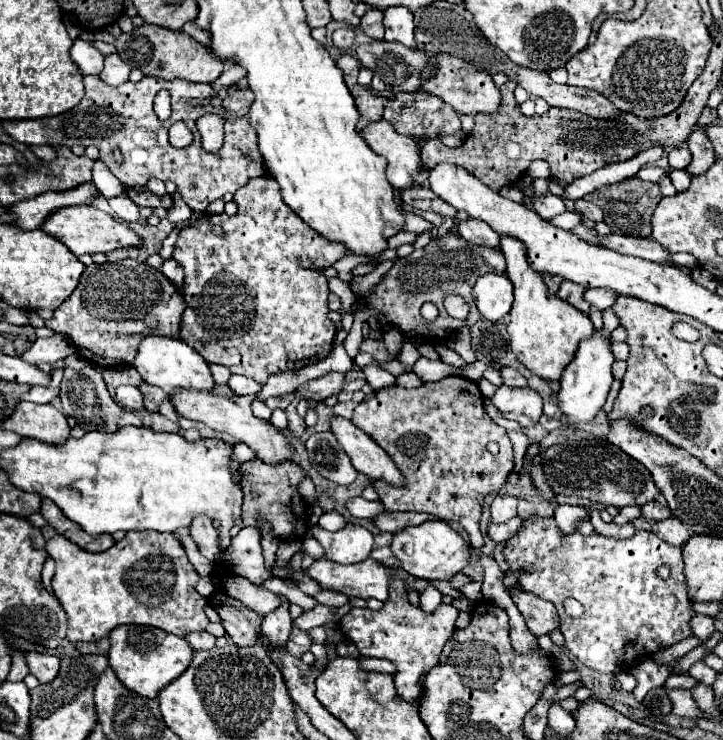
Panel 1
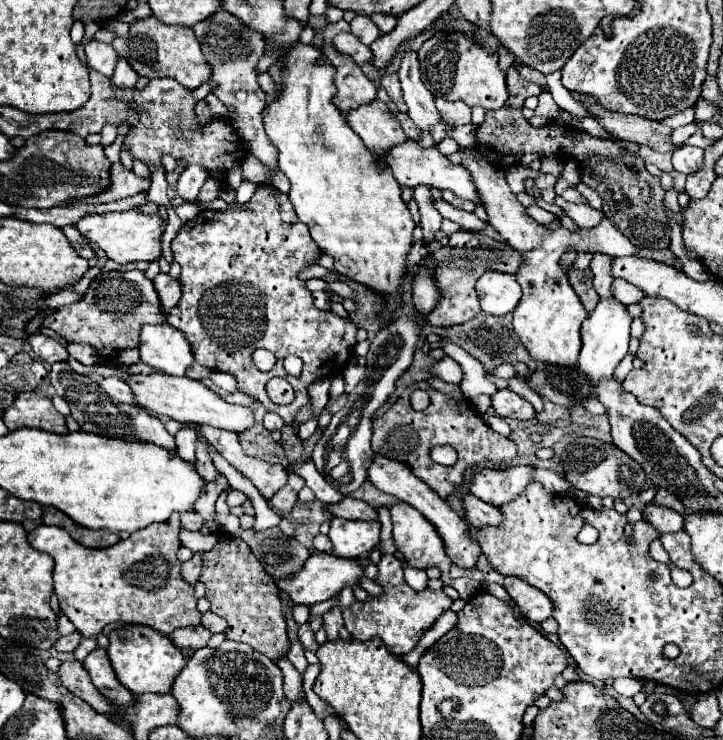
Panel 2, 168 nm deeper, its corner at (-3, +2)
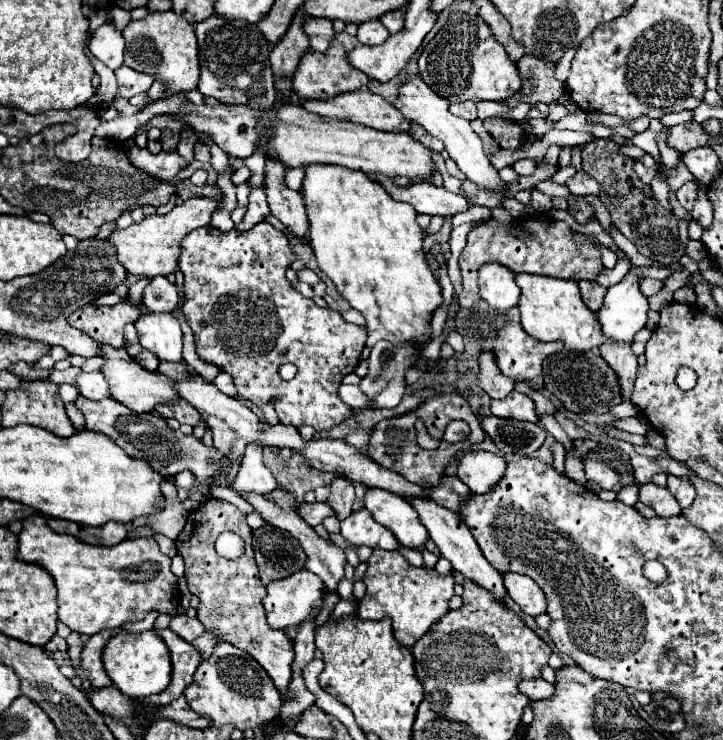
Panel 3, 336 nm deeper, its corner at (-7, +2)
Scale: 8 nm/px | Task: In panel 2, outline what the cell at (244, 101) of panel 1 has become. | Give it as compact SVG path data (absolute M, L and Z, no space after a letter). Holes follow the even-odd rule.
M223 8L217 10L213 16L209 16L207 20L201 20L199 24L195 24L193 32L201 44L205 60L211 66L211 78L209 78L211 92L227 106L233 128L237 128L241 140L245 140L245 146L249 148L249 152L257 160L261 160L271 172L275 172L277 148L273 148L273 144L269 142L261 120L261 110L265 110L267 94L261 90L257 82L257 62L267 48L265 36L253 32L253 28L245 28L241 20L237 20L233 14L225 12Z

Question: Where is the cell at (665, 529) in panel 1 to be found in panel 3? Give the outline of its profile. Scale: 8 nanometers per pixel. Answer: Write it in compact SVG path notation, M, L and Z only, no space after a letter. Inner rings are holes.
M651 482L639 486L639 500L643 504L651 506L655 510L655 514L661 518L671 518L671 516L681 514L681 506L671 496L671 492L667 488L659 488Z

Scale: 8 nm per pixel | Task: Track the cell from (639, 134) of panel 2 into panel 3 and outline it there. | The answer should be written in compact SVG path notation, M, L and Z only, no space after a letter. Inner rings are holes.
M685 122L679 126L671 126L669 134L667 134L667 144L677 150L679 154L685 154L687 150L699 148L707 144L707 134L703 132L701 124L697 122Z

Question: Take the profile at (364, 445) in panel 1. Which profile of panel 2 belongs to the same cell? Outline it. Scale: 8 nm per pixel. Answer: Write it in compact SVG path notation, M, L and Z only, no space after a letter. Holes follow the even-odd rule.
M375 454L373 458L373 464L369 468L369 480L381 490L381 492L387 492L387 494L393 494L397 496L399 500L407 502L409 506L413 506L415 510L419 510L437 530L437 534L441 536L443 544L445 544L445 552L447 556L451 558L451 562L459 568L473 568L481 556L481 550L479 550L479 544L477 540L473 540L469 536L469 528L467 524L463 522L461 516L457 516L449 504L445 500L441 500L437 496L437 492L433 492L429 486L425 486L425 482L421 482L417 476L413 476L413 472L405 466L405 464L399 464L399 462L393 462L393 460L387 460L385 456L379 456Z

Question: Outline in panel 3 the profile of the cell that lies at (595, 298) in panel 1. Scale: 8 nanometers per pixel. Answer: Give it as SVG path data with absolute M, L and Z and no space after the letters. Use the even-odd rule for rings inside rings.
M643 278L641 282L639 282L639 290L643 292L643 296L653 296L653 294L657 294L659 290L661 290L661 286L663 286L663 282L659 282L659 280L651 280L651 278Z

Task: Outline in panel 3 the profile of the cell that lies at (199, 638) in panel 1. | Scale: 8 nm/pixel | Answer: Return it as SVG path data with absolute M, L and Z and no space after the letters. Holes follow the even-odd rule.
M179 614L179 616L171 618L169 628L187 642L193 642L195 638L199 638L205 632L205 626L197 618L189 618L187 614Z

